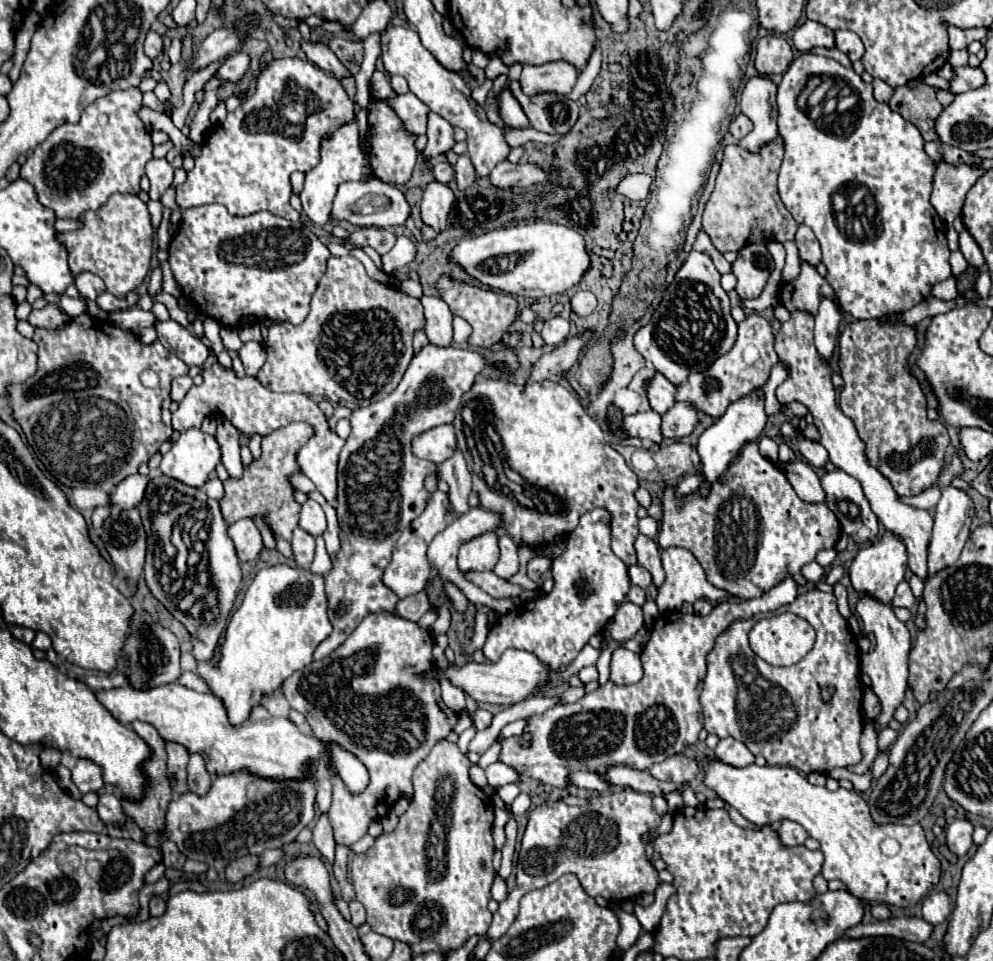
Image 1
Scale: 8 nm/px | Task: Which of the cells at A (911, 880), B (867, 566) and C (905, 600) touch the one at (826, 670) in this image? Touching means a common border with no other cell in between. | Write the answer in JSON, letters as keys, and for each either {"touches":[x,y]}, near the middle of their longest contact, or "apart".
{"A":{"touches":[789,766]},"B":"apart","C":"apart"}

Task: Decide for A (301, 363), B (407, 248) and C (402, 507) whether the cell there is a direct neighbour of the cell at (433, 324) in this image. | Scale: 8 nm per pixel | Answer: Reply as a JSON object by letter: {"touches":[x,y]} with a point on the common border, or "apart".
{"A":{"touches":[423,312]},"B":"apart","C":{"touches":[440,344]}}

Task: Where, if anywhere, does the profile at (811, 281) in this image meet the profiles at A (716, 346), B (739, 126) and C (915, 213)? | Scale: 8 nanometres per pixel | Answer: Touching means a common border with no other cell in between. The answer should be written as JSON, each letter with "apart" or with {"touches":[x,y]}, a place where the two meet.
{"A":"apart","B":"apart","C":{"touches":[831,287]}}

